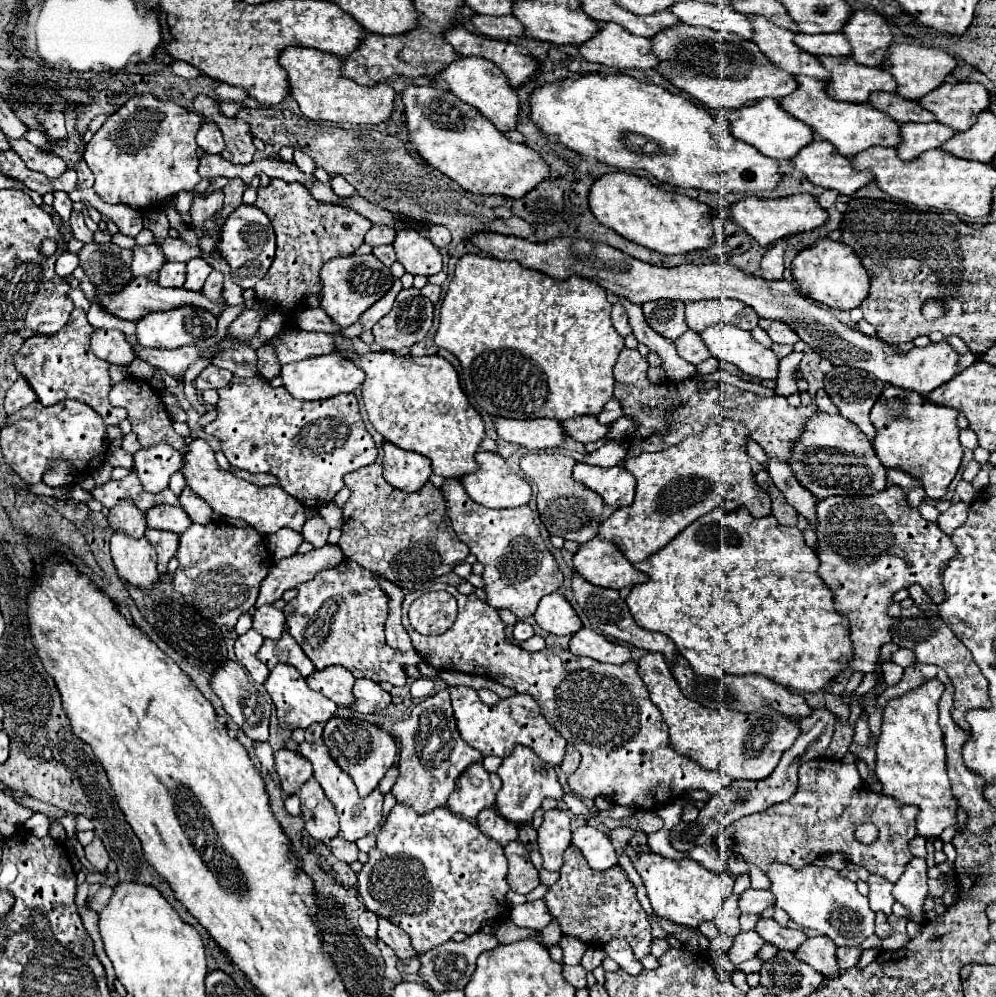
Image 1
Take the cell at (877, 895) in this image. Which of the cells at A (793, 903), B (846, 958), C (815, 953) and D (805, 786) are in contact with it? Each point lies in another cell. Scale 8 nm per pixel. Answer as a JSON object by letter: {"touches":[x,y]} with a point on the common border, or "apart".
{"A":{"touches":[869,904]},"B":"apart","C":"apart","D":{"touches":[883,877]}}

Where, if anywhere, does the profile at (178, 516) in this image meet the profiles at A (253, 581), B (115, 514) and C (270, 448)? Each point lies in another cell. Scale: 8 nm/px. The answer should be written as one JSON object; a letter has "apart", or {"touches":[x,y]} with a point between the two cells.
{"A":{"touches":[185,528]},"B":{"touches":[145,520]},"C":"apart"}

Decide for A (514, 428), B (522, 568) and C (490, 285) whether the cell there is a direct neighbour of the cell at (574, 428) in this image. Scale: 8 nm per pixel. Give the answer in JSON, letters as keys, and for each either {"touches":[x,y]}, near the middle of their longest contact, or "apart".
{"A":{"touches":[564,429]},"B":"apart","C":{"touches":[579,415]}}

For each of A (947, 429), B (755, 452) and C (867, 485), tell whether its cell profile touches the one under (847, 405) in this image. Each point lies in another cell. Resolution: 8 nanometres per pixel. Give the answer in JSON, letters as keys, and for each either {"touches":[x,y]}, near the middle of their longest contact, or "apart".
{"A":{"touches":[871,408]},"B":"apart","C":{"touches":[855,425]}}

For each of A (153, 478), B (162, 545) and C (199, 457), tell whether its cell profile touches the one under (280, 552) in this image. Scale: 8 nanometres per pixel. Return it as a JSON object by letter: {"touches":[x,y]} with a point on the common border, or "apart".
{"A":"apart","B":"apart","C":{"touches":[282,527]}}

